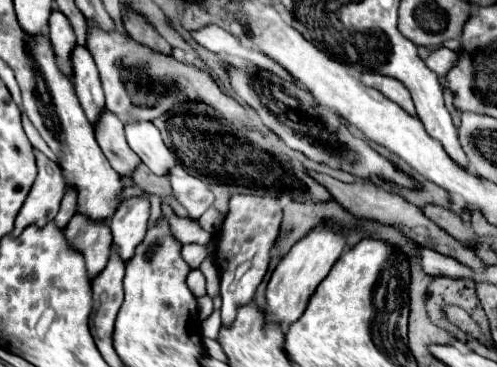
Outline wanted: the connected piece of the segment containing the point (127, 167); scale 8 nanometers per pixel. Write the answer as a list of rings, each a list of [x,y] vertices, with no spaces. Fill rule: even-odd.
[[[108,110],[102,114],[102,120],[96,124],[96,140],[104,156],[108,158],[110,166],[120,176],[132,176],[136,166],[140,164],[140,158],[134,154],[134,150],[130,150],[122,122]]]

